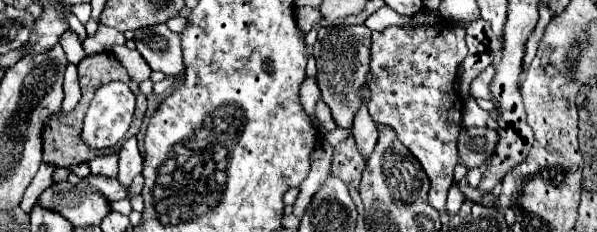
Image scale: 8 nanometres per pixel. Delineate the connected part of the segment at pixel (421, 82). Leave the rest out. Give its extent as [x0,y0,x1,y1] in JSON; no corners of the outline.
[368,19,468,215]

